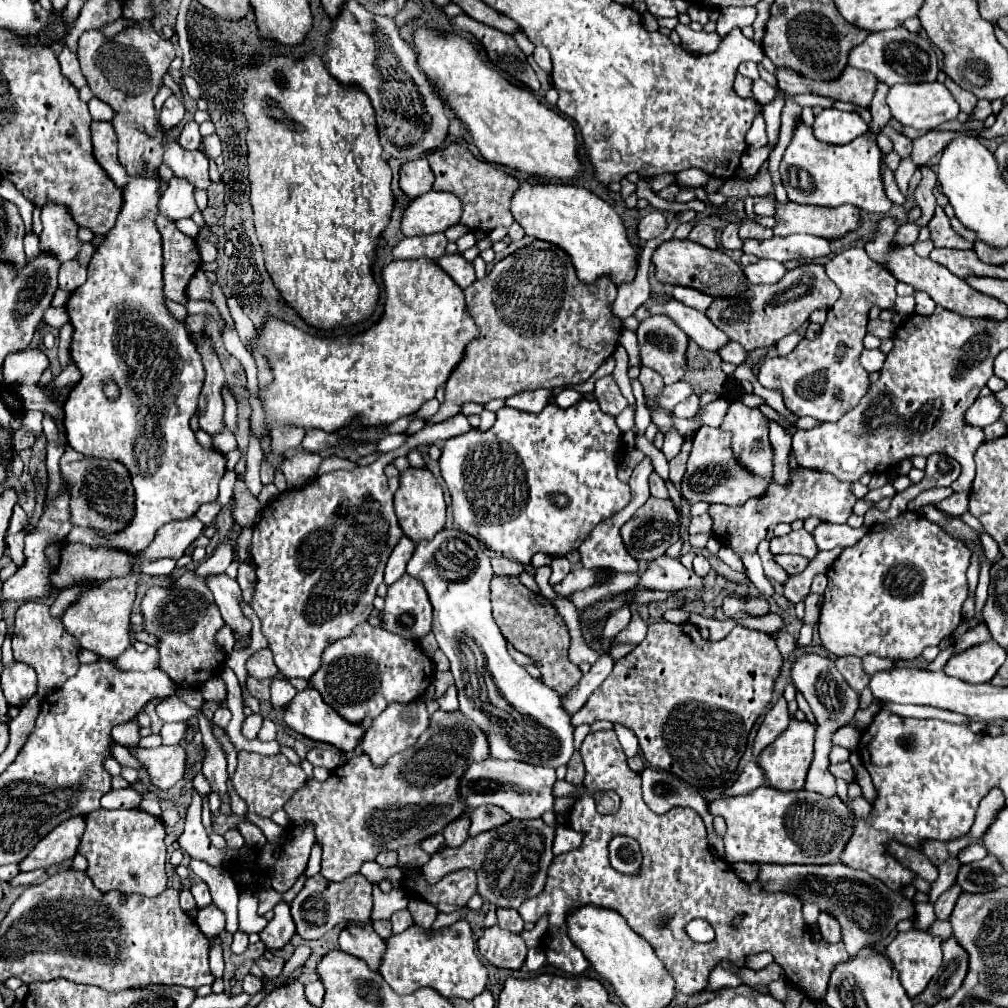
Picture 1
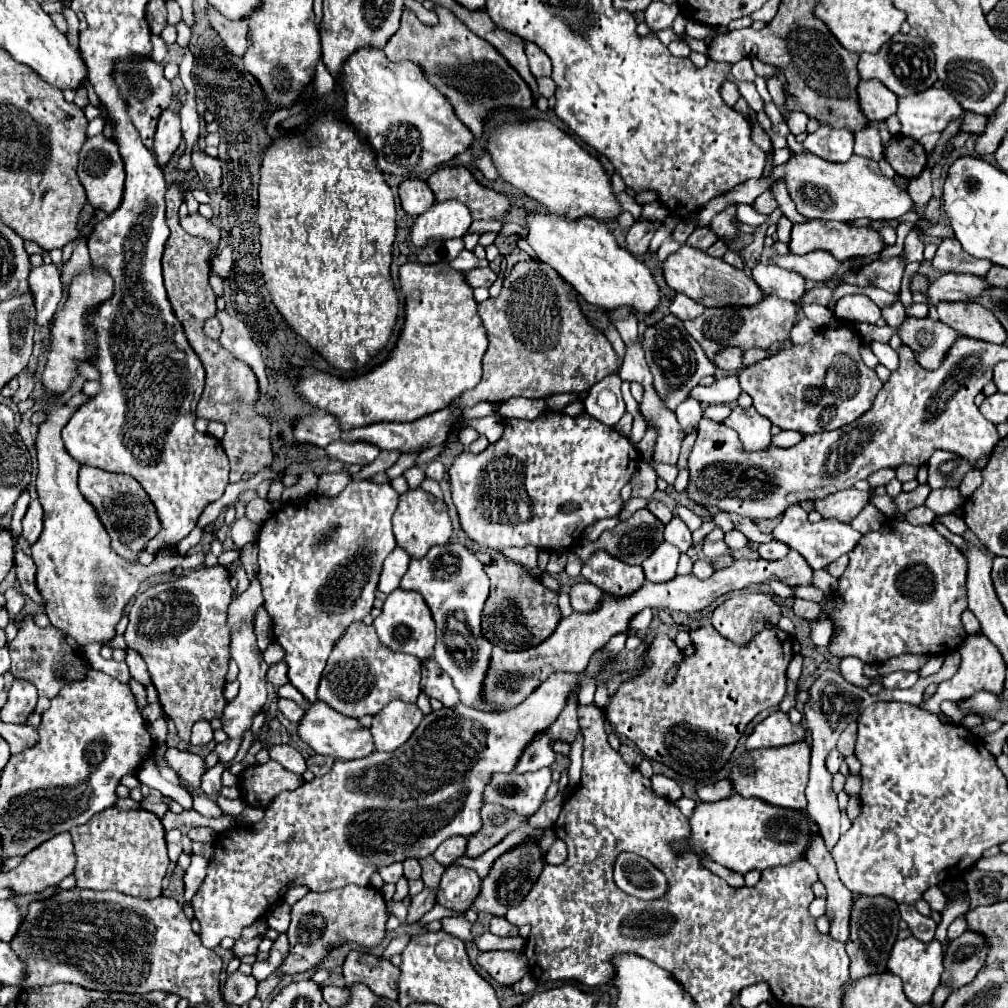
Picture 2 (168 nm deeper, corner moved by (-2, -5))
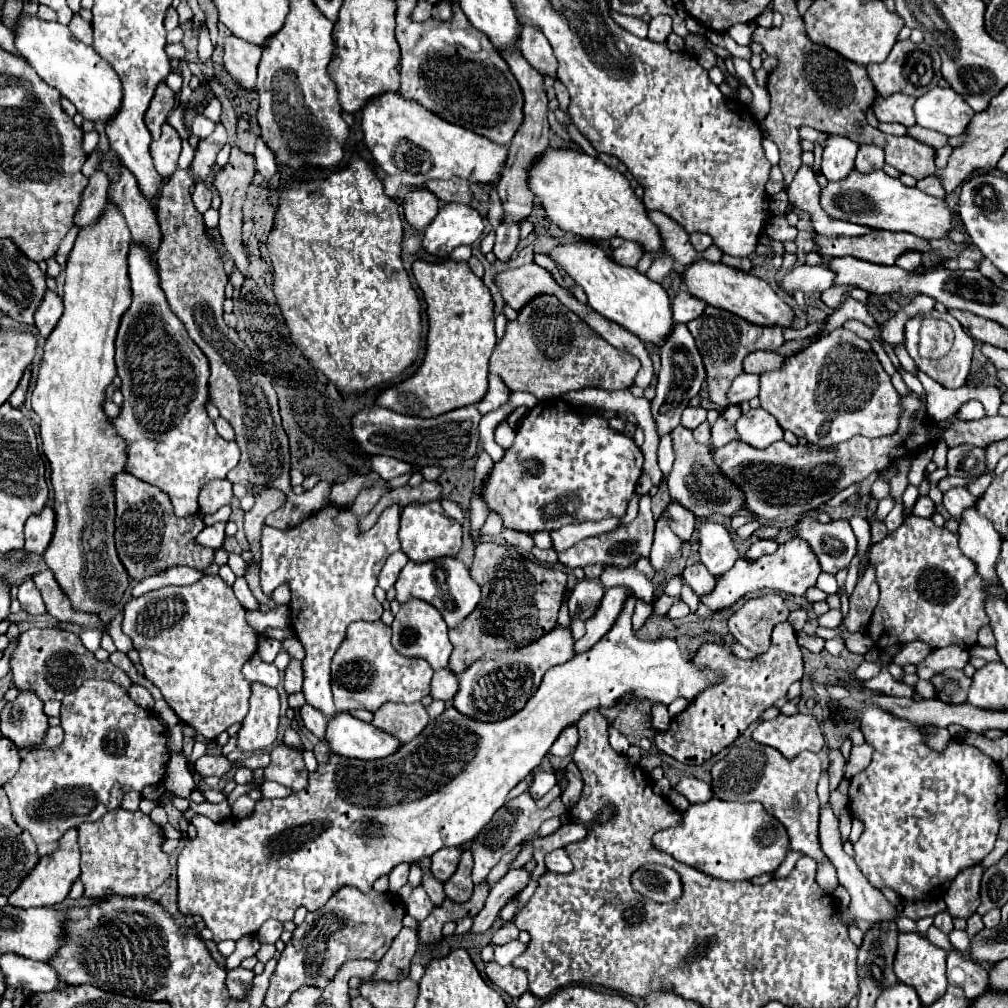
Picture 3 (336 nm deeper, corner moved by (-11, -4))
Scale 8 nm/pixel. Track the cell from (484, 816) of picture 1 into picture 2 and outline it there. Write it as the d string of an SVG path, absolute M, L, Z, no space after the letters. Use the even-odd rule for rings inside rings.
M484 805L482 807L482 829L476 835L468 837L468 857L478 857L486 849L500 843L508 833L512 833L520 825L522 817L514 811L508 811L500 805Z

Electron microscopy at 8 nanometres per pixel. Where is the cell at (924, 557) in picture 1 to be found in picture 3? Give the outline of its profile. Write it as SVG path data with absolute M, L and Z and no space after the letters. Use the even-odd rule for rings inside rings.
M909 516L895 534L871 548L871 564L877 568L877 584L881 588L881 598L869 624L869 636L877 648L885 648L887 644L907 644L911 640L927 642L931 648L945 648L949 644L973 648L977 644L979 628L989 624L989 616L985 612L987 584L977 574L977 566L961 554L957 534L935 526L933 520Z

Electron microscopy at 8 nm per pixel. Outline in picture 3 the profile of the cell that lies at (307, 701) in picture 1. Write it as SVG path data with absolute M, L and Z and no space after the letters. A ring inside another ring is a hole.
M347 712L337 714L327 726L329 748L345 758L377 760L399 750L401 742L397 738L377 730L369 722L353 718Z

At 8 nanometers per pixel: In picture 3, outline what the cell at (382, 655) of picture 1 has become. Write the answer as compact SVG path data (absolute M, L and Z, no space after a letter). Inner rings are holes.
M381 620L353 622L331 664L331 688L339 712L351 712L359 708L375 712L385 702L419 702L429 694L431 676L433 668L427 666L423 658L407 658L393 650L391 628Z

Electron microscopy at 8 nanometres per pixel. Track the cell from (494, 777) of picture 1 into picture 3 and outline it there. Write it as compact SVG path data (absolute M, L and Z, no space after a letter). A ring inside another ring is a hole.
M537 772L533 778L533 784L531 784L531 796L537 800L537 798L545 796L555 784L557 784L557 780L555 780L553 772Z

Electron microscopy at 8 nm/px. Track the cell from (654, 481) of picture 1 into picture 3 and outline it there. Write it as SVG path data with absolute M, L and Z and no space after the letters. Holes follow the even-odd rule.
M669 504L667 516L669 516L669 522L671 522L671 530L681 538L681 542L689 542L693 530L695 530L693 514L689 510L681 508L679 504Z

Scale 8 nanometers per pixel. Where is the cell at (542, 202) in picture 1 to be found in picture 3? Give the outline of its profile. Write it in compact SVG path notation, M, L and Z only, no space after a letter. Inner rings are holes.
M569 238L565 244L553 248L551 258L567 270L575 284L583 286L589 306L595 312L611 322L617 322L621 328L635 334L643 344L661 348L665 338L673 332L675 322L671 316L671 302L663 286L649 280L645 274L639 274L635 268L615 264L599 246L579 238Z

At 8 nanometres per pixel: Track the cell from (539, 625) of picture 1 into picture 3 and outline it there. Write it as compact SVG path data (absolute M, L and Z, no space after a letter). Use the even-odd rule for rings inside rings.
M481 542L475 548L471 574L473 580L481 586L481 602L473 614L461 622L461 626L449 628L453 654L447 668L453 674L459 674L489 650L527 646L533 644L539 636L551 632L557 626L561 598L567 588L565 572L535 564L533 560L521 556L519 550L511 544Z

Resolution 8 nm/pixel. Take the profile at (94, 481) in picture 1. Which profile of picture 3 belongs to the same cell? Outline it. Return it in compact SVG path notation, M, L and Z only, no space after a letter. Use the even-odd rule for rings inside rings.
M119 474L115 478L115 498L117 498L117 518L115 518L115 546L131 580L141 582L153 574L159 574L171 566L189 566L205 570L213 564L215 550L199 546L195 542L197 534L205 528L199 514L189 518L177 518L169 496L159 488L145 484L133 474Z

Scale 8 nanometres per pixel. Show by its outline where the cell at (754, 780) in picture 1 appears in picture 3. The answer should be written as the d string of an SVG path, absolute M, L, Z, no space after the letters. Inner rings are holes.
M681 778L679 784L675 786L675 790L685 796L689 800L689 804L697 804L697 802L707 802L713 798L711 786L697 780L697 778Z

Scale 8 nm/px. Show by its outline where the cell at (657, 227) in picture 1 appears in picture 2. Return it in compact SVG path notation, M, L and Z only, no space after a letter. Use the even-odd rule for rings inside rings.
M636 221L630 227L628 235L626 235L626 243L628 243L626 249L632 251L634 255L644 255L648 251L650 239L654 237L654 231L656 231L654 223L650 223L650 221Z

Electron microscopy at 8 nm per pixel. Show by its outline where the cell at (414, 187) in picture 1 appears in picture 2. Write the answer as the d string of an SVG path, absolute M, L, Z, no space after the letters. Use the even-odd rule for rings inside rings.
M406 179L406 181L402 181L400 187L398 187L398 195L400 195L404 211L412 217L424 213L434 203L432 189L428 187L428 183L424 179Z

